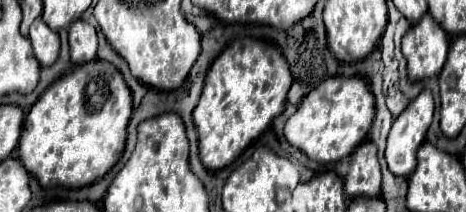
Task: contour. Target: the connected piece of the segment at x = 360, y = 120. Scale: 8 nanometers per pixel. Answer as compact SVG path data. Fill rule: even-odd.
M331 77L301 101L299 109L285 123L285 137L309 159L335 163L347 157L367 139L375 117L375 97L361 77Z

